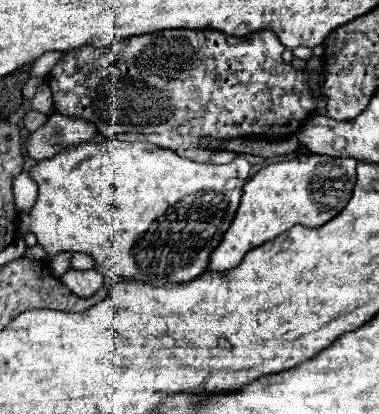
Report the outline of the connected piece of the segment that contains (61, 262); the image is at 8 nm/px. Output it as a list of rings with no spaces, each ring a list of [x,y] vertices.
[[[61,253],[61,256],[57,256],[57,258],[53,258],[51,262],[49,262],[49,268],[51,268],[51,272],[53,272],[53,276],[59,277],[59,275],[63,275],[69,270],[70,266],[70,258],[72,253]]]

